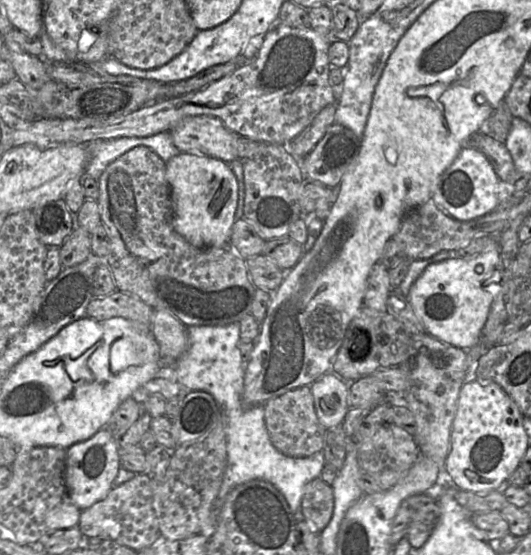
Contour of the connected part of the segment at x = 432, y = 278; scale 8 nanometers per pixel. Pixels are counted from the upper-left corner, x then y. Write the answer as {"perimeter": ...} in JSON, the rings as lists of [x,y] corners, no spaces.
{"perimeter":[[[491,240],[487,247],[473,258],[458,257],[428,265],[411,286],[408,299],[430,335],[468,351],[480,342],[482,330],[495,299],[496,285],[500,286],[502,283],[503,278],[500,275],[502,269],[504,267],[499,242]]]}

